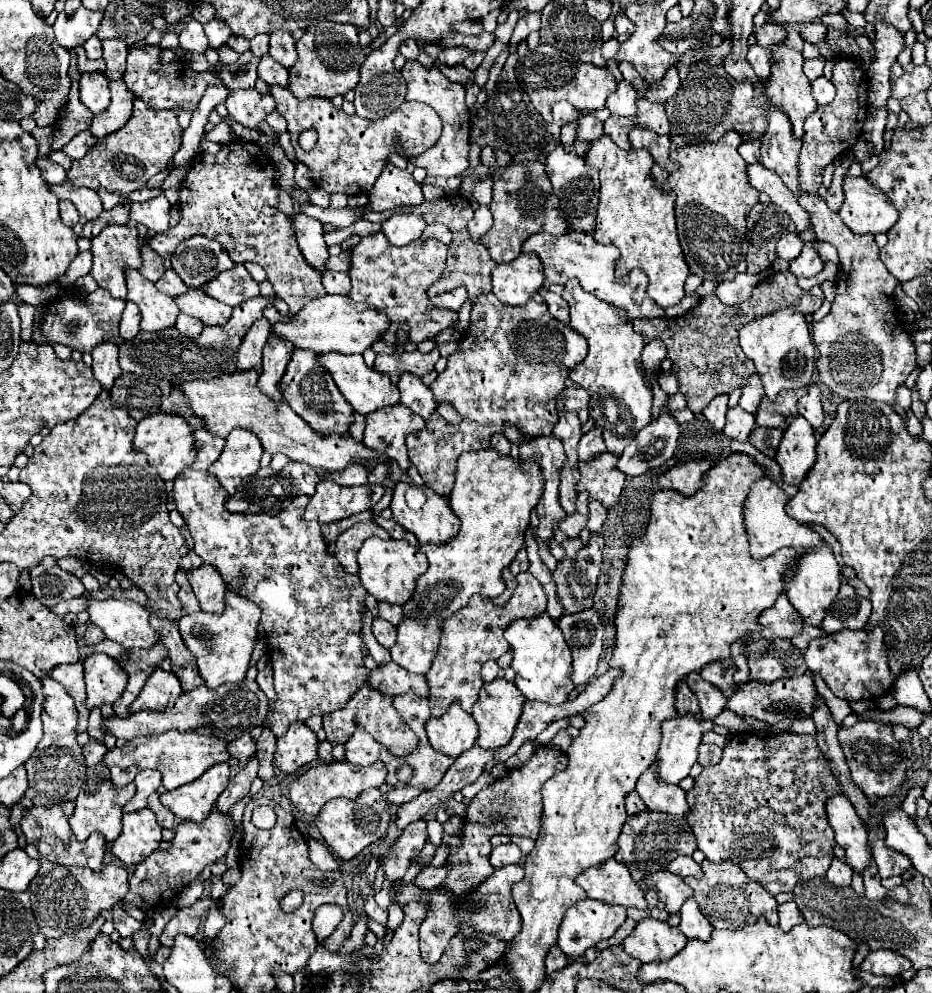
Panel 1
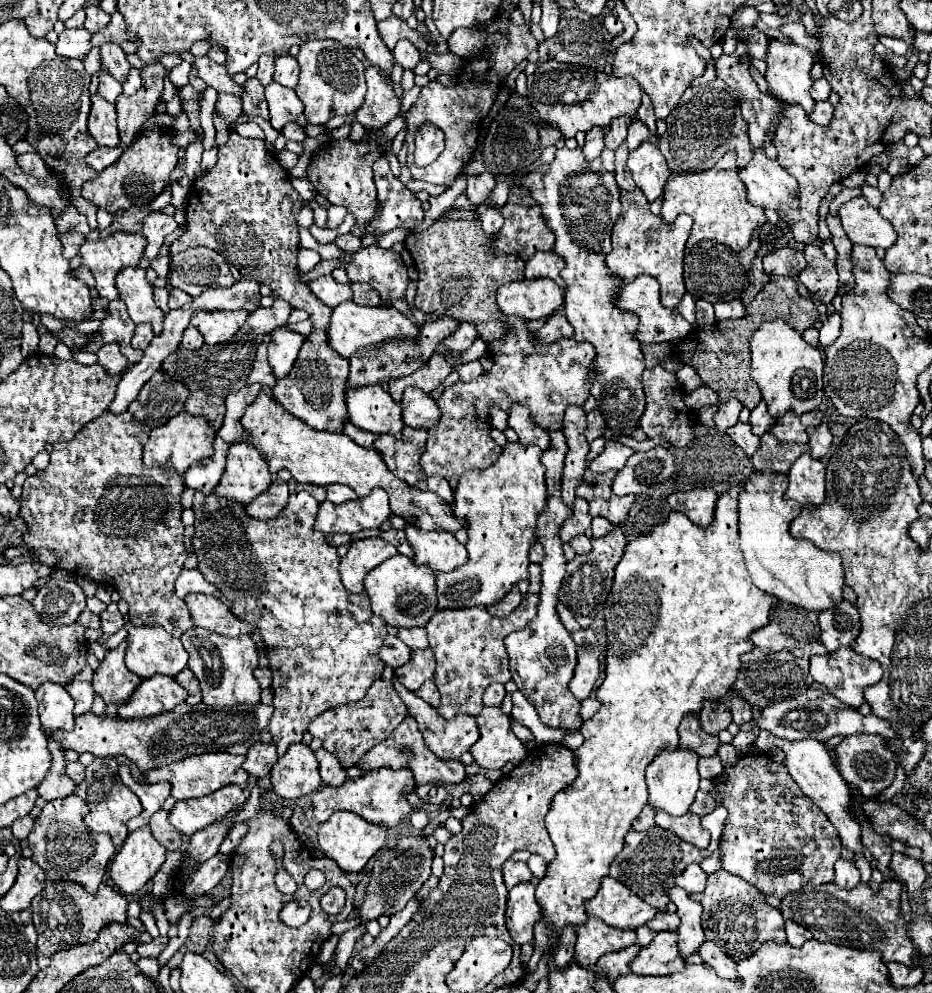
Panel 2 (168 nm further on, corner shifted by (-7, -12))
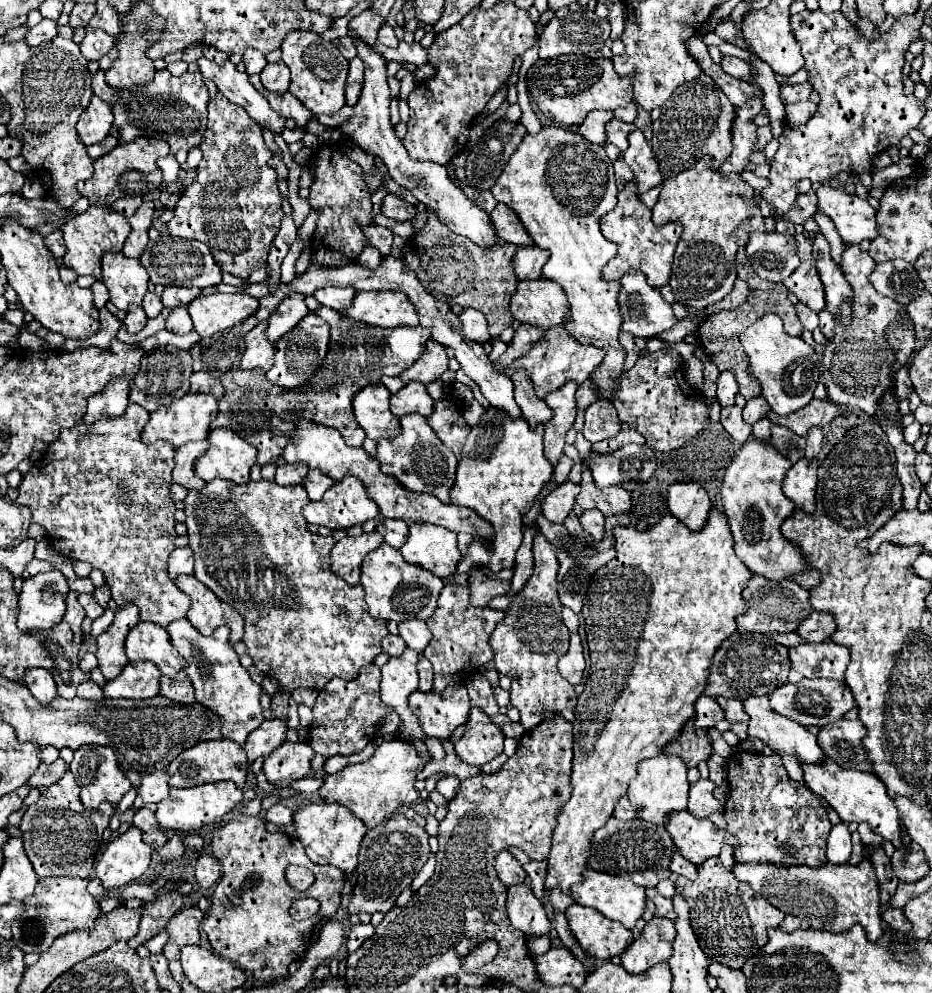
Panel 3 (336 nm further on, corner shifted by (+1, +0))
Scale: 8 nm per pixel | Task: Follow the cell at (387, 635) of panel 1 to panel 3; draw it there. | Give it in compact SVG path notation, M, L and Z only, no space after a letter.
M385 636L383 638L383 652L385 654L389 654L389 656L401 656L403 654L403 650L405 650L405 642L403 642L403 638L401 636Z

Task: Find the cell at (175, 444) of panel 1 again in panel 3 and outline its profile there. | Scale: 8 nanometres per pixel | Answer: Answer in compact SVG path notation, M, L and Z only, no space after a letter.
M185 394L183 398L175 400L171 406L157 408L151 412L151 418L147 426L141 432L141 440L145 444L153 444L157 440L165 440L173 444L173 448L179 448L187 444L189 440L205 440L209 436L209 424L217 416L217 400L211 394Z

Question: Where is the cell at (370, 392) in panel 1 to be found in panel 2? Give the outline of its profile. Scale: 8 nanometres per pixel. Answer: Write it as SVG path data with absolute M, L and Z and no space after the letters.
M381 386L347 390L347 410L349 420L357 428L373 434L393 434L395 438L401 438L401 404L395 402Z

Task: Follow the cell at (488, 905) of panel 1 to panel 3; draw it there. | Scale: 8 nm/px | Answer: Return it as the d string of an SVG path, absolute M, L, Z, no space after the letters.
M527 882L511 886L507 890L507 914L511 924L527 936L549 934L549 918L543 904L533 896L533 890Z

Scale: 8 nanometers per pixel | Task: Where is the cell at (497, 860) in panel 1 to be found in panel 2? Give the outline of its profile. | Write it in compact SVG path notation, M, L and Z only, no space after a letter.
M507 860L503 864L503 880L507 888L513 888L521 882L529 882L533 878L529 866L525 862L515 862L515 860Z

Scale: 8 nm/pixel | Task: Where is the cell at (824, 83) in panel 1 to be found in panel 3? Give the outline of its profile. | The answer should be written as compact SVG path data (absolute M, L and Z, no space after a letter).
M801 100L795 104L787 104L787 122L789 124L805 124L817 110L817 104L811 100Z

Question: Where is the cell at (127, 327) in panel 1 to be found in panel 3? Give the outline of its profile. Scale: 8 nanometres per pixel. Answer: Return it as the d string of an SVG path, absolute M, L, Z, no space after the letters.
M129 308L123 322L125 322L129 334L137 334L137 332L141 332L145 328L147 316L145 316L145 312L141 308Z

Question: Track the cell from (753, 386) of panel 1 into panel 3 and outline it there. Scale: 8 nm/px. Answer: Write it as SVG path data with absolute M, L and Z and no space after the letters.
M755 396L755 398L751 398L751 400L747 402L747 406L743 408L743 420L745 420L747 424L755 424L755 422L763 420L763 418L767 416L767 412L769 412L767 400L765 400L763 396Z

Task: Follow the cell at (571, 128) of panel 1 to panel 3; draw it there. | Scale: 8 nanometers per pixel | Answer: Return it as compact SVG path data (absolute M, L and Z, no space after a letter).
M595 110L589 112L583 124L579 126L579 134L591 144L605 144L605 124L613 118L611 110Z

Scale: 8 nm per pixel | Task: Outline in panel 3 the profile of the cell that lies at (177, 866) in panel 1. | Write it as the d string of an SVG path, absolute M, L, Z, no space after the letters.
M201 854L195 862L195 878L203 888L213 886L221 876L221 864L209 854Z

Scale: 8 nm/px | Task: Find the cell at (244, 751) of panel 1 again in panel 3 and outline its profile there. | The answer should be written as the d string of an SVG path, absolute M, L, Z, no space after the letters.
M267 720L259 728L255 728L243 746L247 758L253 762L261 756L269 756L283 740L285 740L287 724L283 720Z

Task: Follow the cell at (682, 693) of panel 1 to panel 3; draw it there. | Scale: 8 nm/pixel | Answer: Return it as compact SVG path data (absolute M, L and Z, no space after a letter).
M691 722L683 726L679 736L671 740L665 748L665 754L677 754L683 758L687 768L697 766L701 760L707 760L711 756L711 740L707 738L705 728L695 728Z

